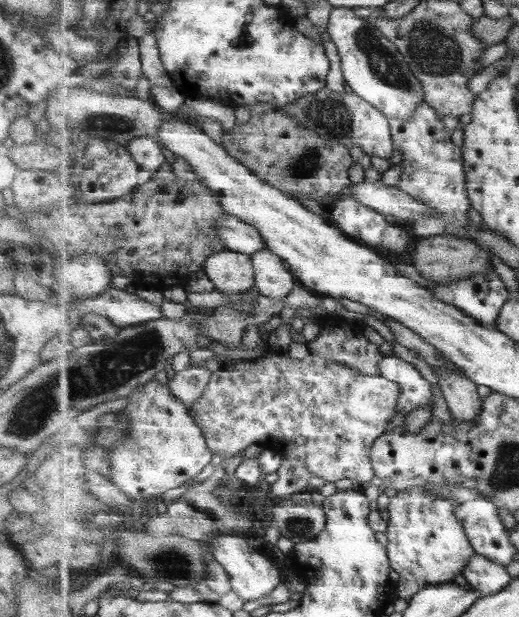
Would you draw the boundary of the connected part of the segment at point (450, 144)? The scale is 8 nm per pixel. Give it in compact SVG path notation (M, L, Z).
M424 102L409 121L391 120L396 150L403 152L403 160L399 165L402 178L398 187L414 197L419 197L437 211L437 217L414 221L414 233L420 238L444 234L466 237L465 225L470 221L468 209L473 206L464 147L458 147L454 143L452 136L446 131L442 116L438 109Z

